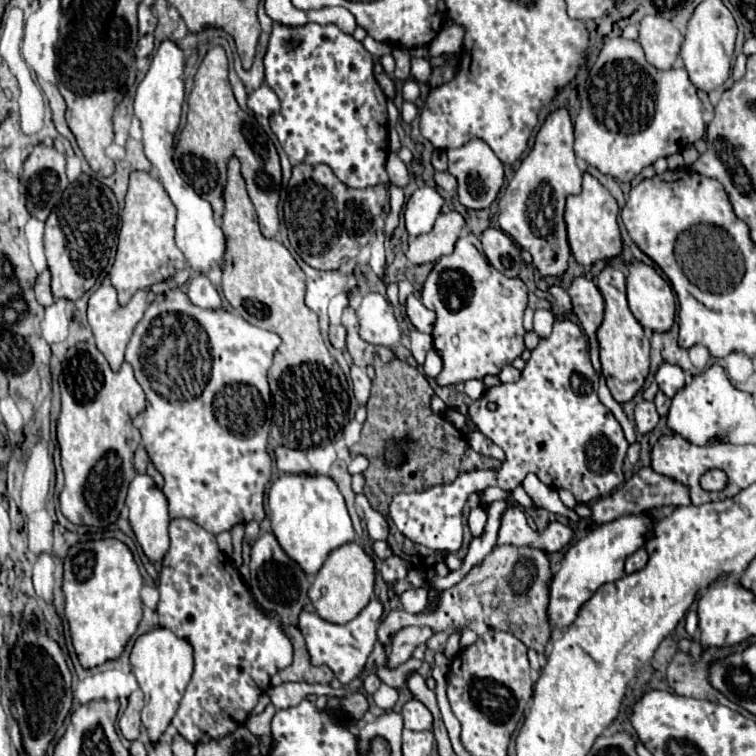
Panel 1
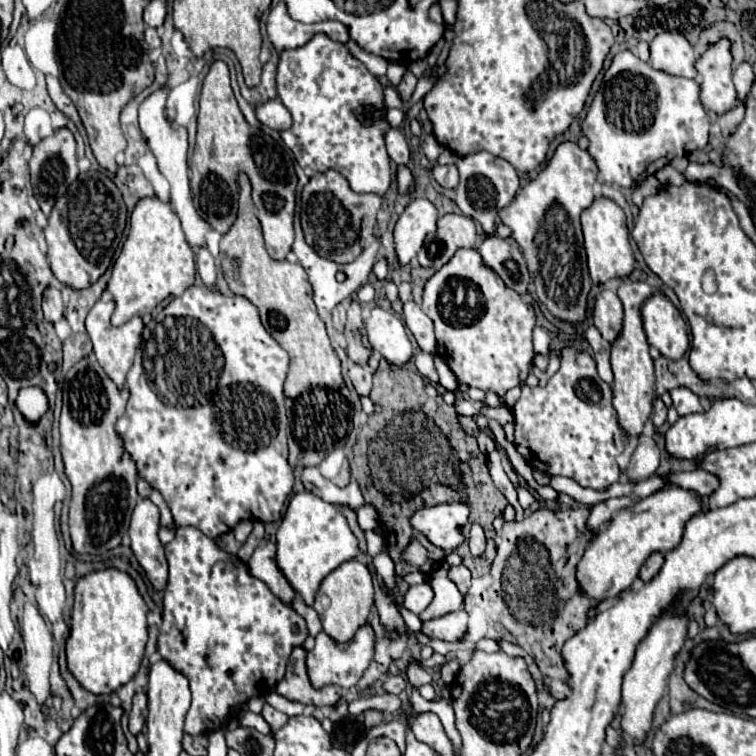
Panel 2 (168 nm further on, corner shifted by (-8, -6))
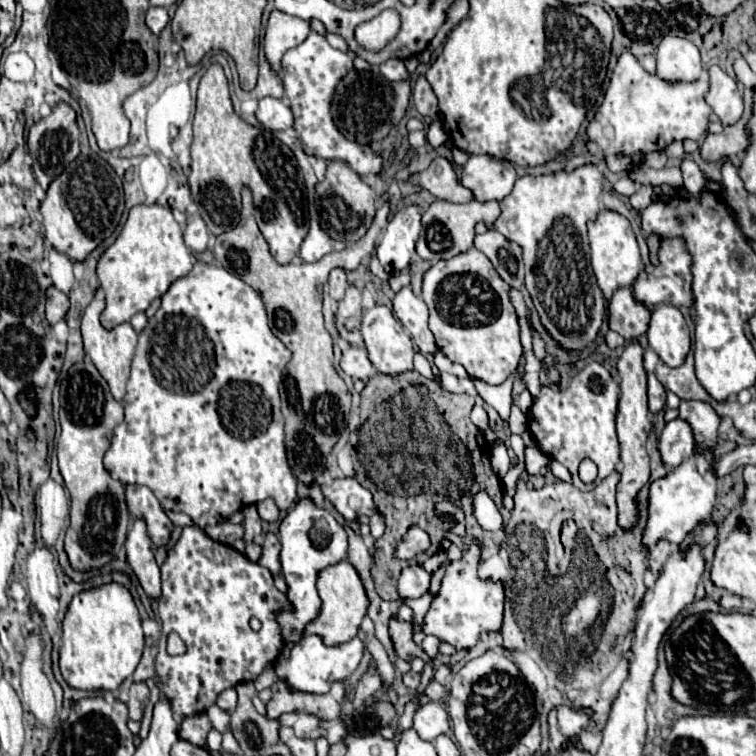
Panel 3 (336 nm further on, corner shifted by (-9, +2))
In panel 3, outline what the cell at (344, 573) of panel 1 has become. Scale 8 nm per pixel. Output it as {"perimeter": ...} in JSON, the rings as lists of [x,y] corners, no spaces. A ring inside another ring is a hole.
{"perimeter":[[[341,561],[337,565],[327,567],[325,571],[321,571],[317,589],[323,599],[323,607],[321,607],[321,615],[307,625],[307,633],[319,635],[325,641],[325,645],[341,645],[341,643],[351,641],[357,635],[359,623],[365,617],[367,605],[369,605],[359,573],[355,571],[355,567],[349,561]]]}

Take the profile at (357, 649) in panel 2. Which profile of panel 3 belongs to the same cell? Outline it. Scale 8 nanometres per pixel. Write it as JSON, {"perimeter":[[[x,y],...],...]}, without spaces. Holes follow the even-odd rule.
{"perimeter":[[[307,633],[303,635],[293,647],[289,657],[285,659],[285,655],[279,655],[277,661],[273,663],[275,667],[275,675],[279,681],[283,681],[291,691],[301,691],[301,693],[315,693],[315,695],[323,695],[329,691],[331,683],[335,681],[343,681],[345,675],[353,673],[361,659],[363,659],[363,643],[359,637],[343,643],[343,645],[335,645],[335,647],[327,647],[321,637]]]}

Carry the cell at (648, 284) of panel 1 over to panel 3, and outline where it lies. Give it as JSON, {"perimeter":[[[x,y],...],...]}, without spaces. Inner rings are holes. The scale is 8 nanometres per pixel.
{"perimeter":[[[673,305],[653,307],[647,341],[665,365],[679,367],[691,349],[691,333],[683,313]]]}

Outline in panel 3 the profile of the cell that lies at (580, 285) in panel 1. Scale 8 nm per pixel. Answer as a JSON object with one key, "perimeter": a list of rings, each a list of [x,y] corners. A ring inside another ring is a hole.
{"perimeter":[[[617,289],[609,301],[609,327],[627,341],[647,331],[651,309],[633,297],[631,289]]]}

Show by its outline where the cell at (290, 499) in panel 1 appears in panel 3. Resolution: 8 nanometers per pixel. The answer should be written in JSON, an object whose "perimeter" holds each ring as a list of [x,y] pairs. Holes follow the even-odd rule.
{"perimeter":[[[301,499],[281,521],[279,541],[281,541],[281,567],[287,583],[287,601],[291,603],[291,611],[279,609],[275,617],[277,623],[281,625],[281,637],[287,645],[299,641],[303,637],[307,623],[313,621],[321,611],[317,577],[325,567],[335,565],[347,557],[347,535],[345,529],[335,521],[335,517],[329,511],[317,507],[311,499]],[[313,531],[319,533],[319,541],[311,539]]]}

